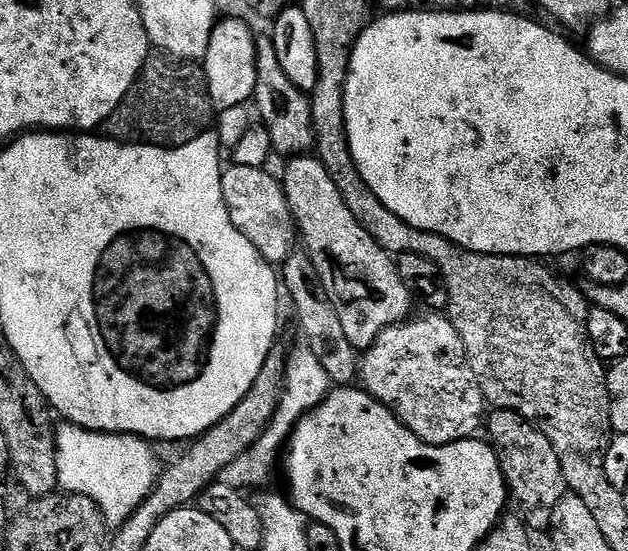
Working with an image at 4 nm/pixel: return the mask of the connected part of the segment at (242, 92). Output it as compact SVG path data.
M238 18L217 21L202 67L212 107L217 113L233 109L234 106L247 105L255 97L257 86L256 34Z

